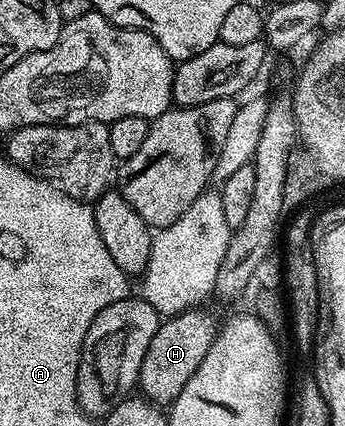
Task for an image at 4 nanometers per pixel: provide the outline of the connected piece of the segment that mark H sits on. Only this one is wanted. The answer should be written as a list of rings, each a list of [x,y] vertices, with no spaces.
[[[190,309],[166,318],[155,337],[151,337],[151,345],[147,345],[147,357],[143,357],[137,378],[140,394],[144,398],[158,405],[172,405],[179,393],[183,393],[183,385],[191,381],[195,369],[203,365],[203,357],[207,357],[207,349],[211,349],[217,336],[219,319],[211,312],[201,310],[205,309]]]

